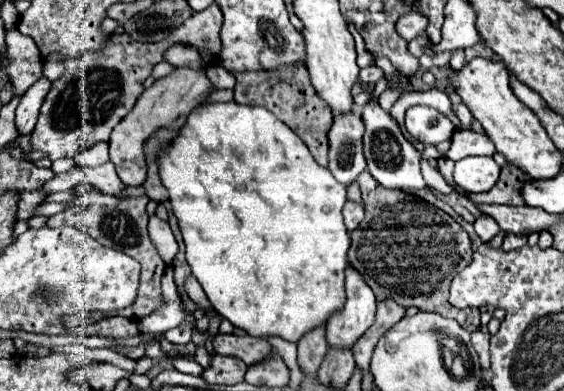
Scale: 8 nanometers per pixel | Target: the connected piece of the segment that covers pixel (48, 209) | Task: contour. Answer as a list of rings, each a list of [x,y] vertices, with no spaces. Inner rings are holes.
[[[44,203],[42,207],[38,207],[36,215],[46,215],[46,217],[50,217],[50,215],[56,215],[56,213],[64,211],[66,207],[68,207],[66,203]]]

